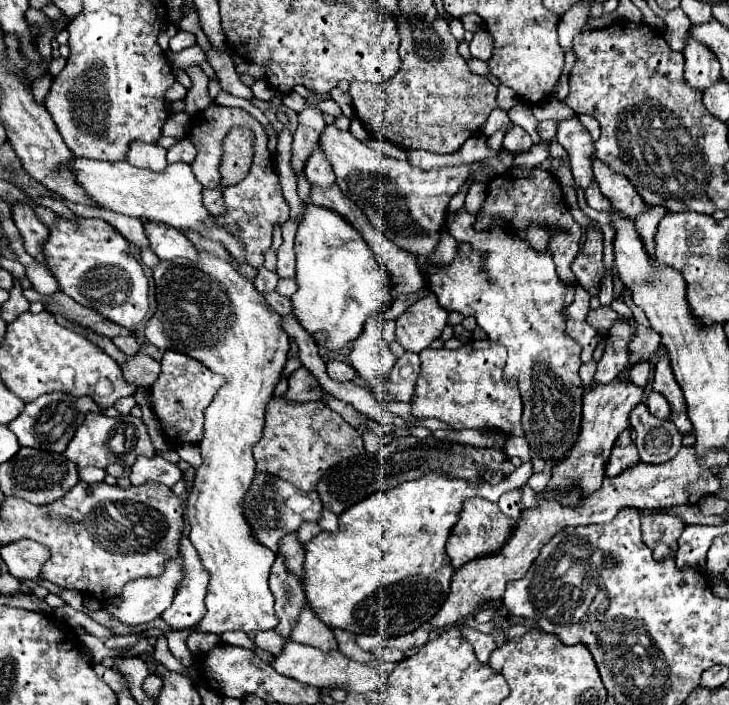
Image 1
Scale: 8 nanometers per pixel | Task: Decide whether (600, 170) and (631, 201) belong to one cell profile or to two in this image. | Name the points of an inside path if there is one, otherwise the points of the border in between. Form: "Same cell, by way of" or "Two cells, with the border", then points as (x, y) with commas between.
Same cell, by way of (622, 195)

